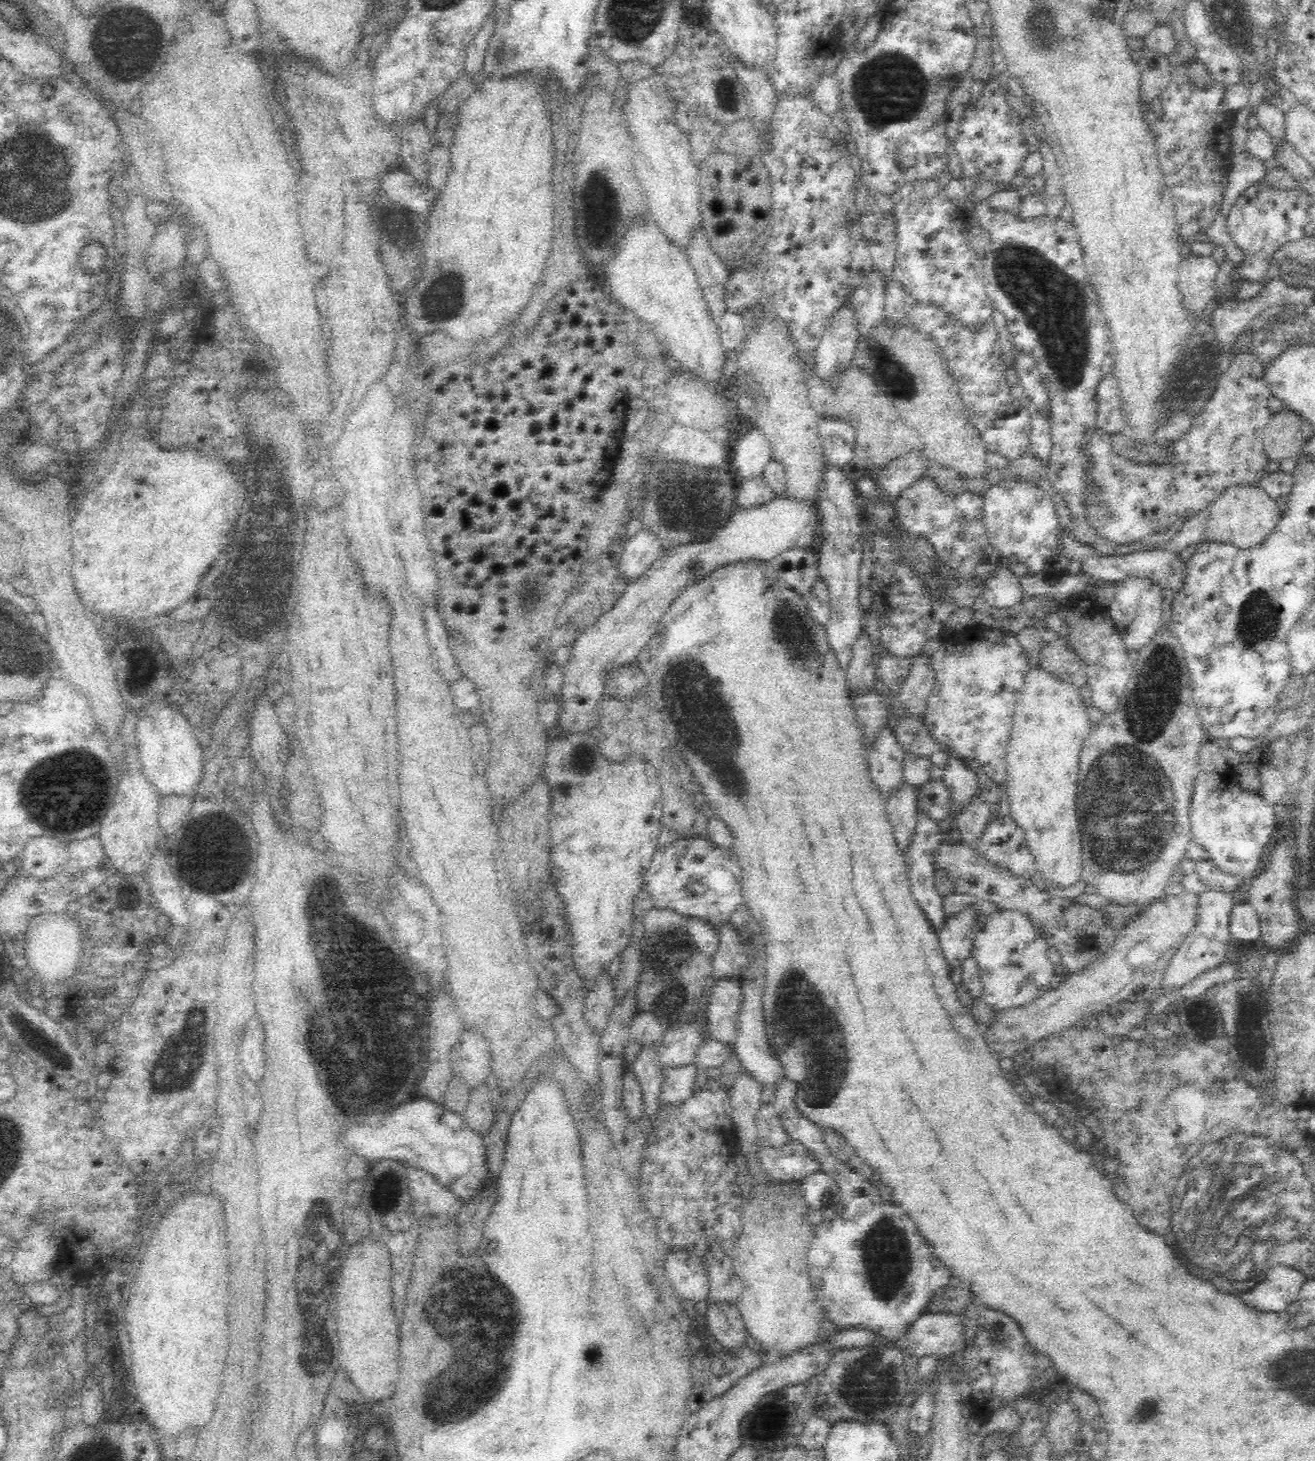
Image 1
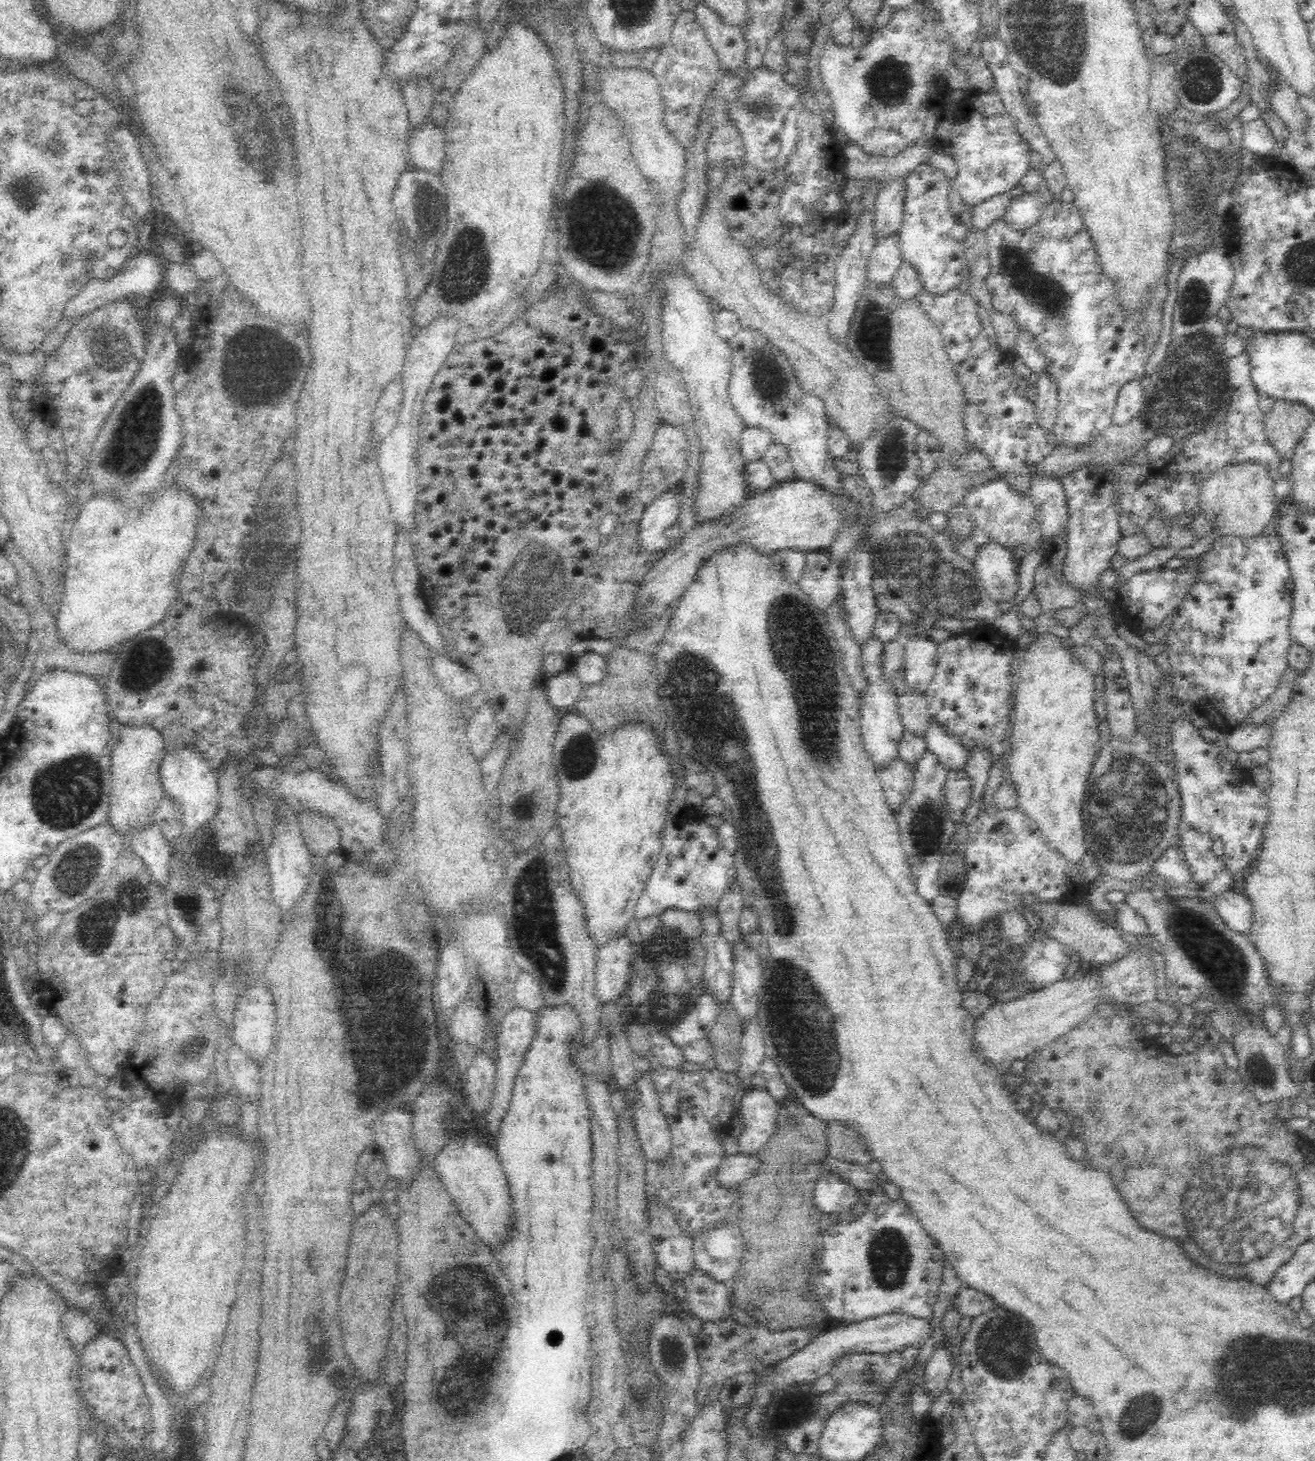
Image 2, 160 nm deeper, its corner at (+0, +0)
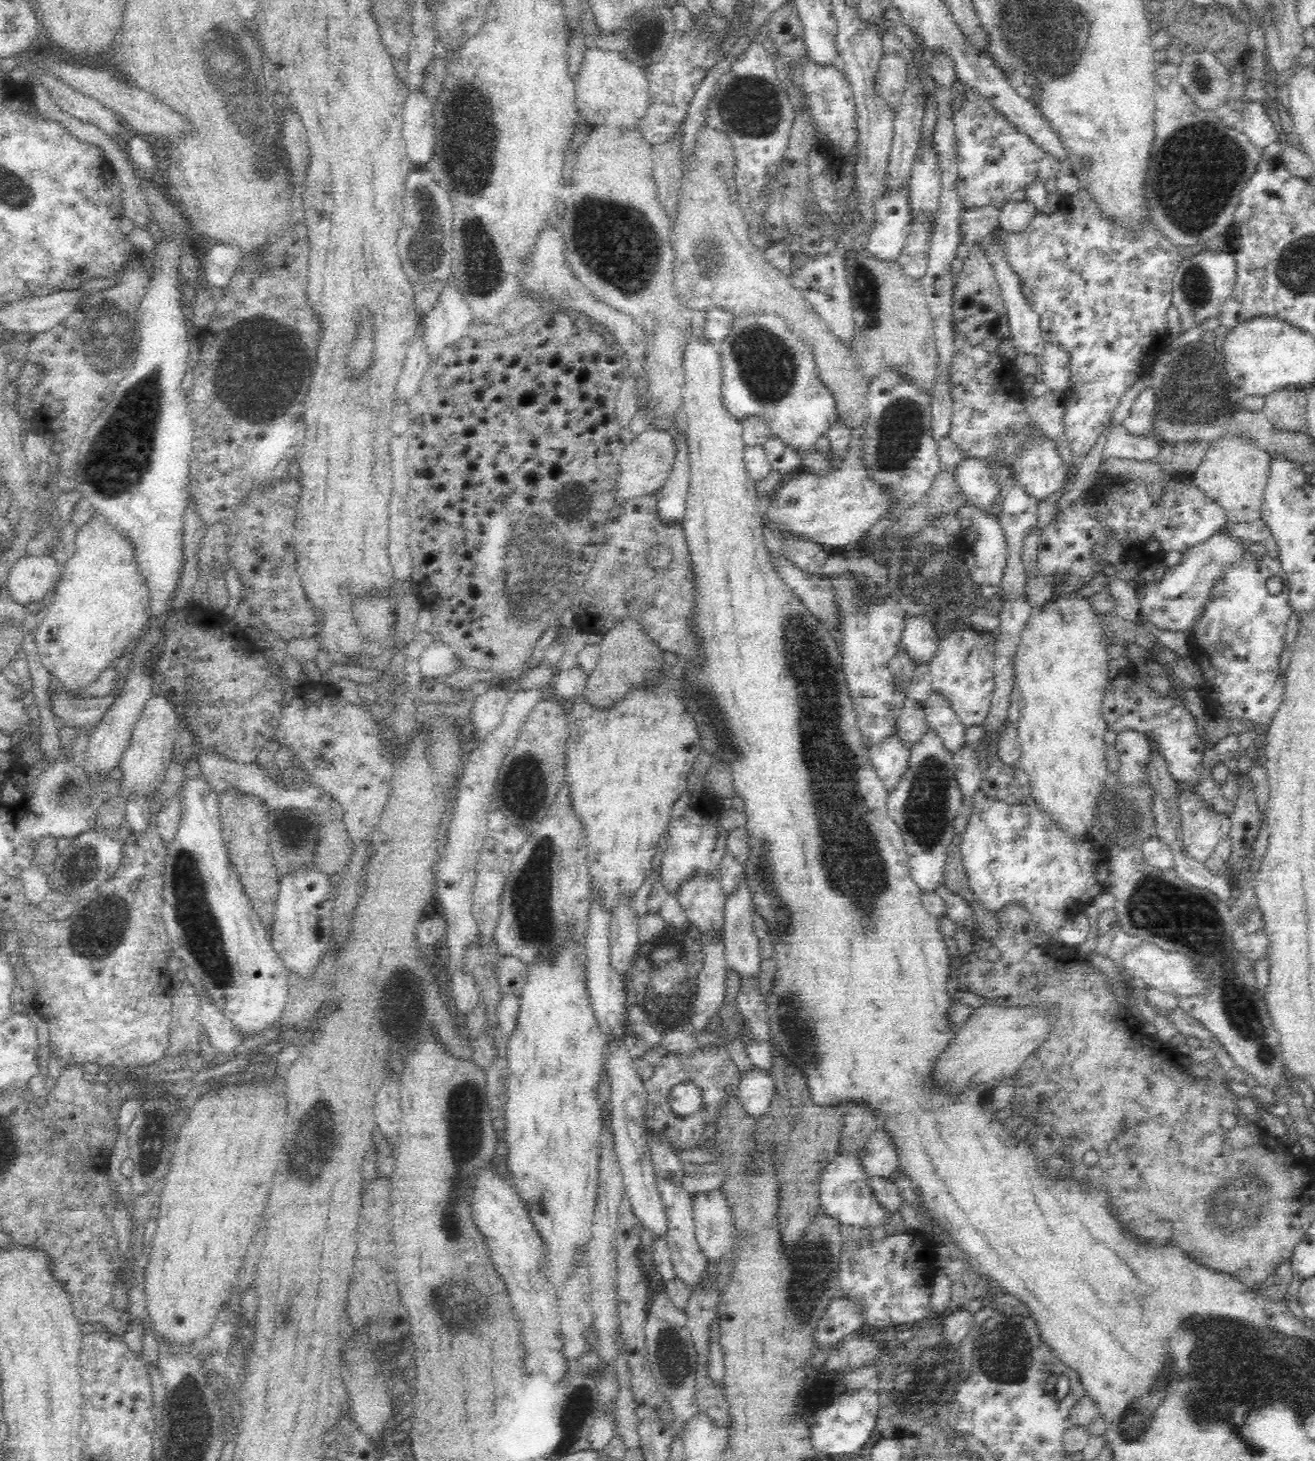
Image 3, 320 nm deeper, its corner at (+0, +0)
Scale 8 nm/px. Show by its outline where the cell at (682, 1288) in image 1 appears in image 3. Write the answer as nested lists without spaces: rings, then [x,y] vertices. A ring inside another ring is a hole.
[[[616,1049],[605,1054],[610,1071],[611,1095],[608,1100],[608,1116],[616,1139],[617,1155],[623,1170],[623,1185],[631,1198],[634,1213],[643,1228],[652,1234],[655,1241],[662,1241],[667,1248],[671,1231],[670,1215],[662,1193],[657,1185],[653,1160],[646,1140],[647,1090],[643,1079],[631,1064],[631,1056],[625,1049]]]

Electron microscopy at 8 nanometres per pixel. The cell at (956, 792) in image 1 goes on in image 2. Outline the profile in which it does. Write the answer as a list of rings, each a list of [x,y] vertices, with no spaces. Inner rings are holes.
[[[931,723],[928,736],[924,740],[930,752],[936,754],[948,773],[964,771],[969,754],[956,739],[952,739],[938,725]]]

